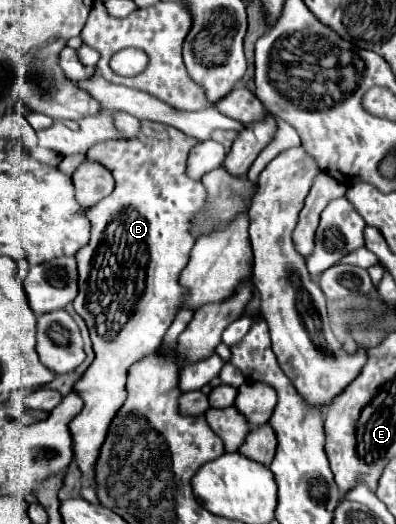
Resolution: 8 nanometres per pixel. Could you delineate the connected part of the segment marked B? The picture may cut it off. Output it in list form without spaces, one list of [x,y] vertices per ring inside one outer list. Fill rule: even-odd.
[[[143,119],[135,139],[101,141],[87,151],[87,159],[105,165],[115,179],[113,193],[101,199],[95,207],[87,209],[87,219],[91,221],[91,241],[75,255],[79,265],[79,295],[73,305],[89,327],[95,359],[83,377],[73,385],[73,391],[83,399],[83,409],[69,421],[69,431],[73,437],[73,459],[91,485],[95,485],[95,463],[105,443],[109,425],[127,399],[125,383],[129,367],[143,357],[153,355],[161,347],[163,335],[181,305],[183,287],[179,285],[179,273],[187,265],[195,243],[195,237],[189,233],[189,221],[205,203],[203,183],[187,179],[185,173],[189,151],[197,143],[201,141],[175,127]]]

